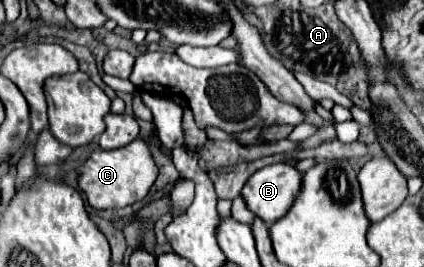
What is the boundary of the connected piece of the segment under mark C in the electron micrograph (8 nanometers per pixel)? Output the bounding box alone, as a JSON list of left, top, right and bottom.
[77,138,157,210]

